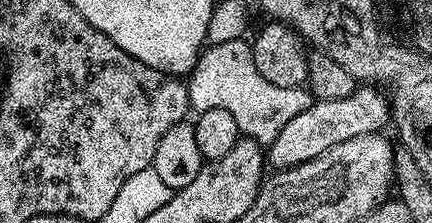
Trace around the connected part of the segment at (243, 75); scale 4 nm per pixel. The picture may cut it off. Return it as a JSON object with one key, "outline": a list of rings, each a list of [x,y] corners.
{"outline":[[[244,38],[209,45],[203,49],[196,67],[190,73],[187,88],[193,111],[226,110],[232,114],[241,135],[269,146],[288,122],[313,104],[313,93],[307,87],[273,86],[256,67],[253,45]]]}

